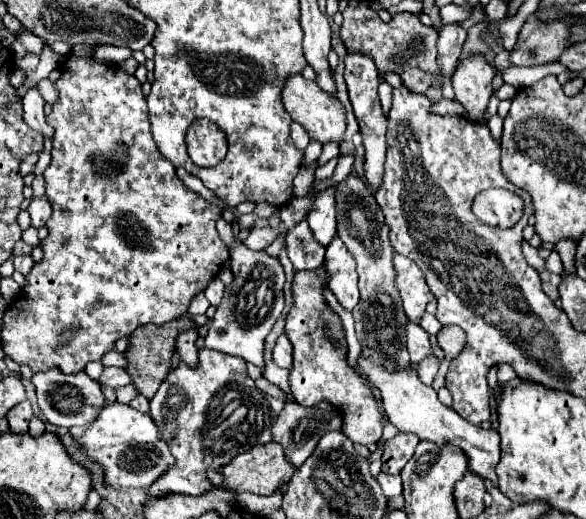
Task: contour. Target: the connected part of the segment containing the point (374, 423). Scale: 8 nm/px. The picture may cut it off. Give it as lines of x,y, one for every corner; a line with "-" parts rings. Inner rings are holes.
321,265
315,271
297,271
293,277
293,305
287,315
285,335
293,345
293,369
289,373
289,389
293,397
301,405
317,405
321,401
329,401
343,411
343,433
361,445
371,445
381,439
381,411
365,387
361,377
347,363
347,339
341,317
329,307
325,299
327,287
327,269
-
323,321
331,325
331,333
339,337
339,345
335,341
327,341
323,337

